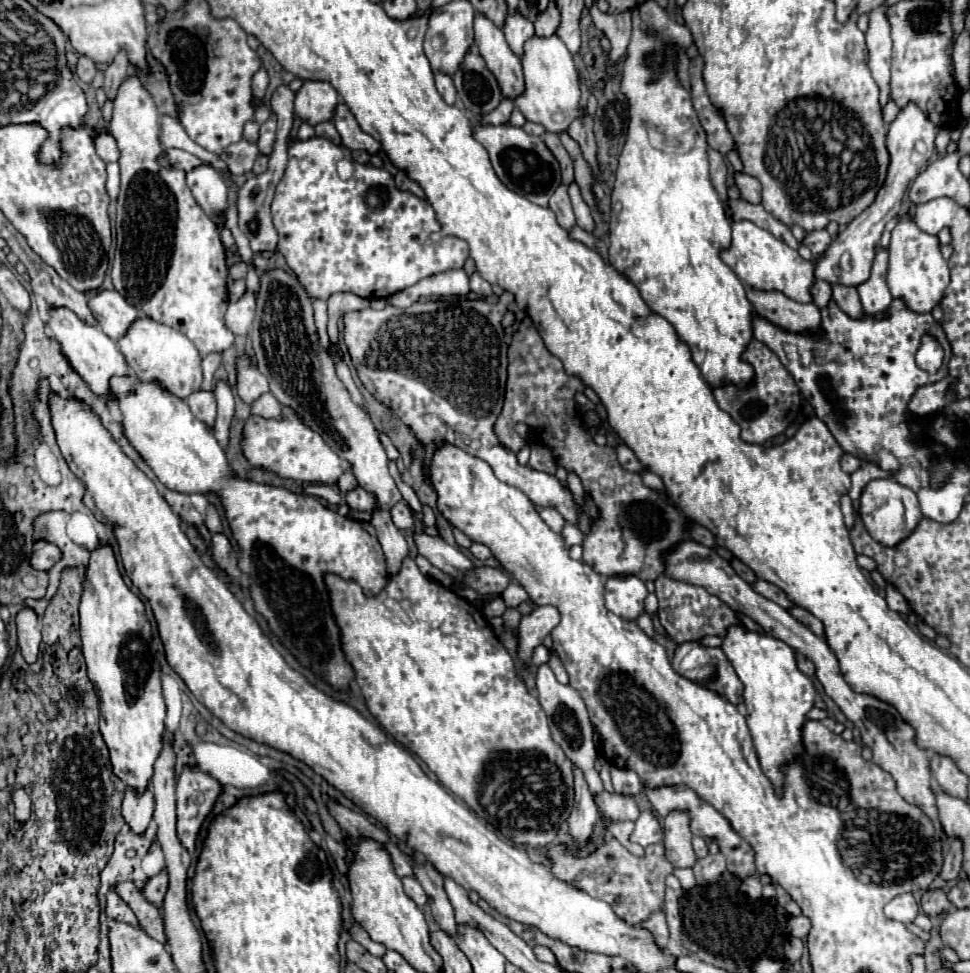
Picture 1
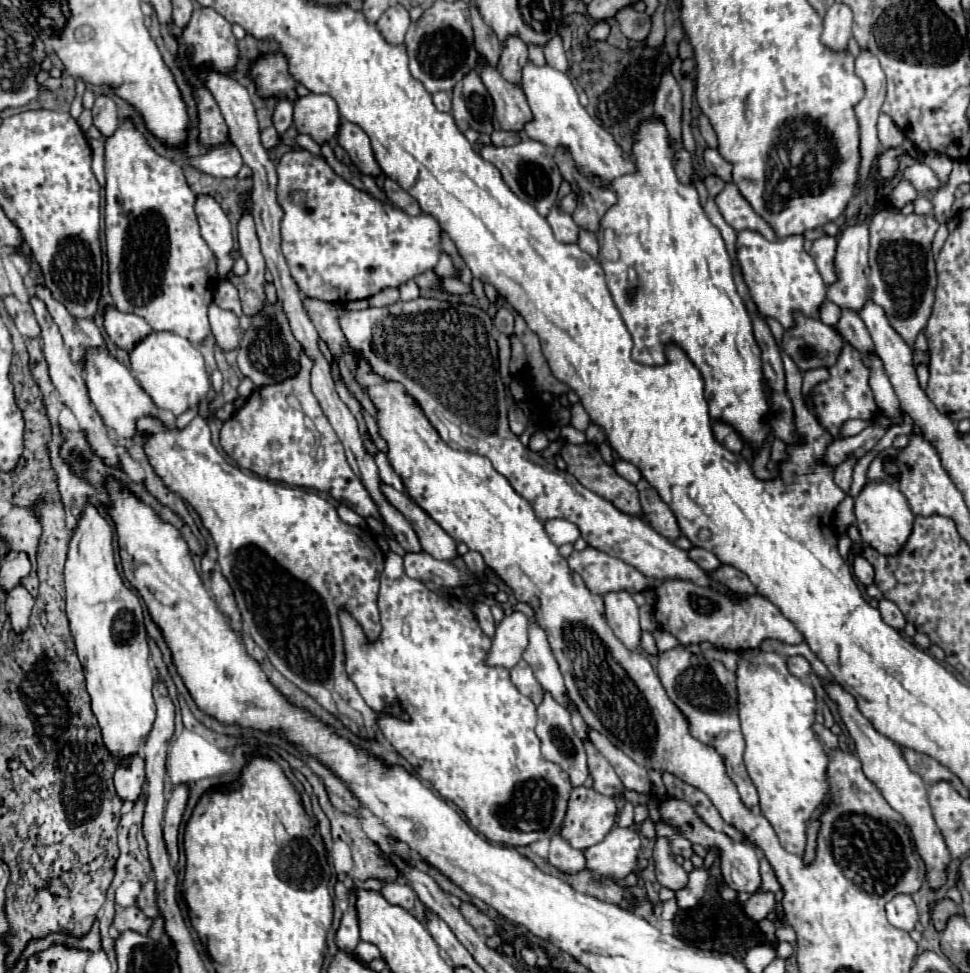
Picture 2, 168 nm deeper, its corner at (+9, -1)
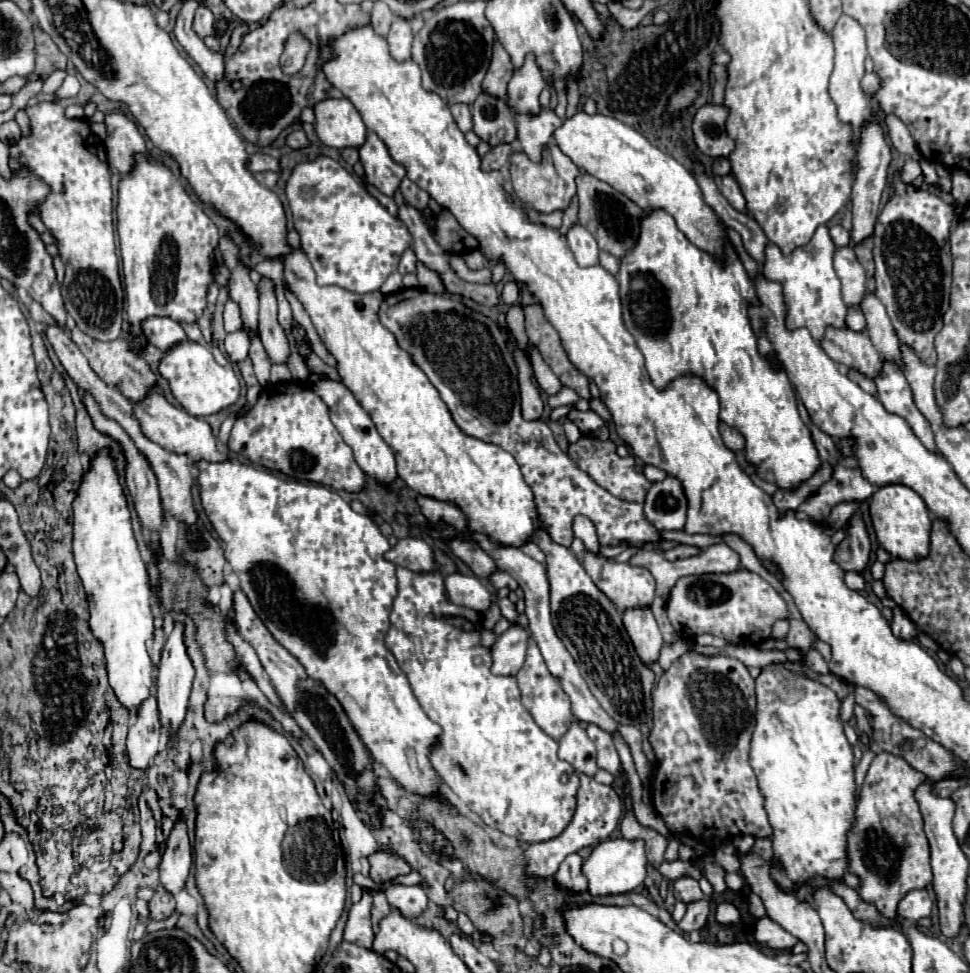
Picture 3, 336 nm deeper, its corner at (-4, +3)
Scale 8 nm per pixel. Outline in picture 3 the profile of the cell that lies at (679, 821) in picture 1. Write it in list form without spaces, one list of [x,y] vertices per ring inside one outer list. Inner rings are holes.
[[[691,876],[677,878],[677,880],[673,882],[673,890],[675,890],[675,898],[677,898],[677,900],[683,900],[685,904],[703,898],[703,892],[701,892],[701,888],[699,888],[699,882],[697,882],[695,878],[691,878]]]

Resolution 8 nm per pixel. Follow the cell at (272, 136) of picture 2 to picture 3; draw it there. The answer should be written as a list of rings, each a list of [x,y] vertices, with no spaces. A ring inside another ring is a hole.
[[[295,130],[295,132],[291,132],[291,134],[285,138],[285,144],[287,144],[289,148],[303,148],[303,146],[309,144],[309,140],[307,140],[307,136],[305,136],[303,130]]]

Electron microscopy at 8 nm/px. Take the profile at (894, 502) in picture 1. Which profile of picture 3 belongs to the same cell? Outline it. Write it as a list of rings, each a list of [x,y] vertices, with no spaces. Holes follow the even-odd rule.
[[[887,484],[875,490],[869,498],[869,512],[879,544],[893,556],[903,560],[919,560],[929,554],[931,518],[923,498],[903,484]]]

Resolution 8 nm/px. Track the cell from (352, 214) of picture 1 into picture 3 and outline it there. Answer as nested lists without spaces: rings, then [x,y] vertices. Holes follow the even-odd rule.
[[[327,156],[299,162],[287,180],[285,192],[293,226],[301,236],[301,248],[317,274],[319,286],[339,286],[355,294],[375,292],[389,274],[397,272],[403,252],[413,248],[409,228],[391,216],[353,174]]]

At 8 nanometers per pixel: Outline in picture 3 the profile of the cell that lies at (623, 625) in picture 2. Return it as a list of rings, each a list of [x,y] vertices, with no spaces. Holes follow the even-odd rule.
[[[649,606],[627,608],[623,612],[623,624],[641,660],[645,664],[655,662],[659,658],[663,638],[661,638],[661,632],[651,608]]]

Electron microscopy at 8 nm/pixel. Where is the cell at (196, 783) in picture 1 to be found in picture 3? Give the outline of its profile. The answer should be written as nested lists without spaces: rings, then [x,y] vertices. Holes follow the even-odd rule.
[[[183,818],[177,820],[171,836],[167,838],[167,850],[159,868],[163,886],[171,894],[177,894],[185,886],[191,868],[191,844],[187,838],[187,824]]]

